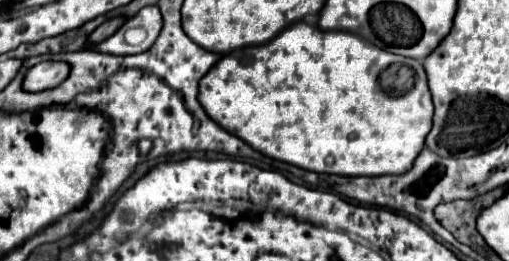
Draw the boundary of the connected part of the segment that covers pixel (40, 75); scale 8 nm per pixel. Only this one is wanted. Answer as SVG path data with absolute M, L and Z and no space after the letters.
M43 61L35 67L31 67L25 73L23 79L23 89L25 91L45 91L45 89L53 89L59 87L65 77L69 75L69 65L67 63L59 63L59 61Z

